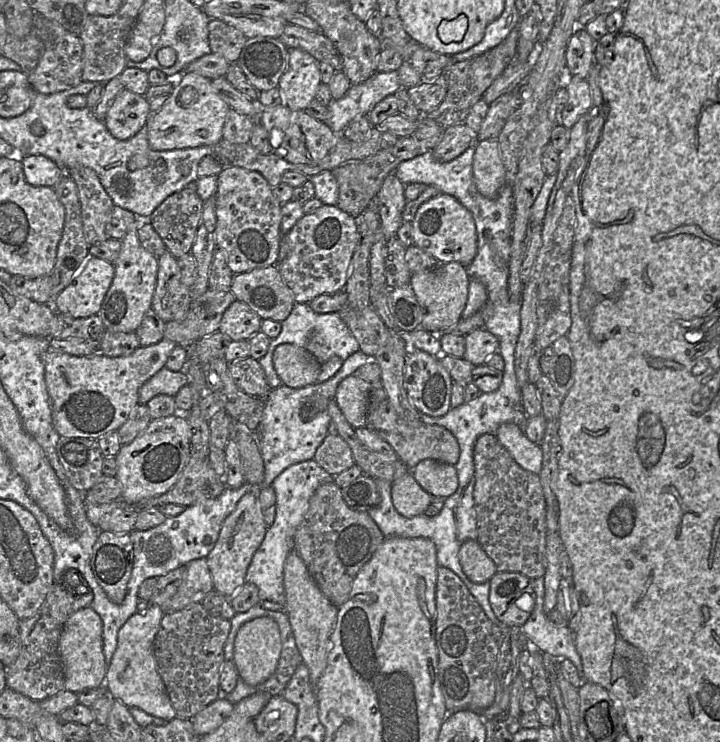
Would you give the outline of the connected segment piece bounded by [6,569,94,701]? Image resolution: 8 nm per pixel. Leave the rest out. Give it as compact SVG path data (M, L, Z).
M76 569L64 571L61 578L53 583L35 614L19 621L20 653L17 659L6 667L6 686L35 701L45 700L65 690L64 670L59 654L60 635L67 619L76 611L90 607L94 598L89 587L88 592L82 595L74 595L66 589L65 574L82 576Z

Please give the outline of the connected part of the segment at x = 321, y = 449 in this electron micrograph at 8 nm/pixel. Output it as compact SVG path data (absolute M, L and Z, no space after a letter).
M339 434L326 435L316 449L313 460L332 476L340 474L355 464L350 447Z

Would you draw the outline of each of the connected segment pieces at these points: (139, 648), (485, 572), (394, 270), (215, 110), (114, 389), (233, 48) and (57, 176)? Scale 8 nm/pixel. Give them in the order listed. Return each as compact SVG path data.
M152 604L146 611L136 611L136 613L124 623L118 632L117 648L107 667L104 686L112 699L119 700L128 708L139 708L149 715L169 722L177 717L176 711L172 706L165 684L158 673L154 656L154 641L164 614L164 610L161 606Z
M466 540L459 549L458 557L463 572L474 583L486 582L497 572L494 562L477 540Z
M397 236L387 239L386 247L386 284L390 288L409 284L412 273L405 260L405 254L408 247L406 247Z
M183 72L174 80L174 89L166 102L146 123L149 147L166 151L214 146L223 139L223 127L230 109L210 79L194 72Z
M167 338L150 346L140 346L127 356L109 357L101 352L87 356L73 356L49 349L44 354L45 383L47 386L52 423L60 436L99 439L110 431L117 431L139 404L139 390L161 368L166 366L171 351L178 344Z
M210 19L208 31L211 51L221 55L229 63L237 62L248 40L243 32L218 19Z
M44 155L21 157L26 181L33 186L54 187L64 175L65 170Z

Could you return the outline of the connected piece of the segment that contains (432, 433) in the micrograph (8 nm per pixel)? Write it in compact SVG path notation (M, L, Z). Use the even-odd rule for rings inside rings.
M381 380L371 383L364 427L385 440L410 470L425 459L450 465L458 462L460 448L454 435L443 426L425 424L421 420L405 421L399 417L389 401Z

